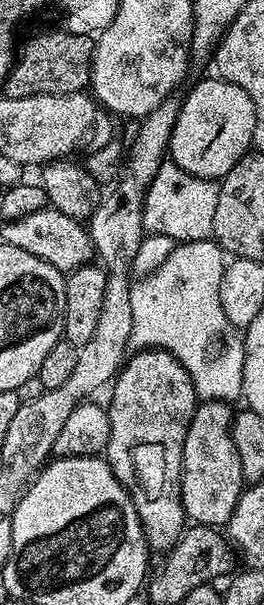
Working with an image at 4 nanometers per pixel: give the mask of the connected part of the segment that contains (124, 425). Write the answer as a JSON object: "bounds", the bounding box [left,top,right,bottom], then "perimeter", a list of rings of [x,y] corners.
{"bounds":[106,349,198,553],"perimeter":[[[140,349],[135,353],[129,354],[126,359],[126,365],[121,366],[114,382],[111,384],[112,404],[107,404],[107,411],[110,419],[110,437],[106,448],[106,458],[110,469],[114,473],[114,477],[118,477],[118,481],[126,488],[129,495],[134,501],[134,509],[140,518],[140,524],[144,530],[144,536],[148,542],[149,548],[153,552],[167,553],[171,551],[174,544],[179,541],[180,536],[186,530],[186,516],[184,514],[184,506],[182,505],[182,493],[180,492],[180,474],[184,472],[184,442],[186,441],[186,429],[190,429],[190,421],[194,417],[198,406],[198,396],[194,385],[190,381],[190,377],[186,373],[183,365],[175,359],[169,351],[158,351],[155,349]]]}

